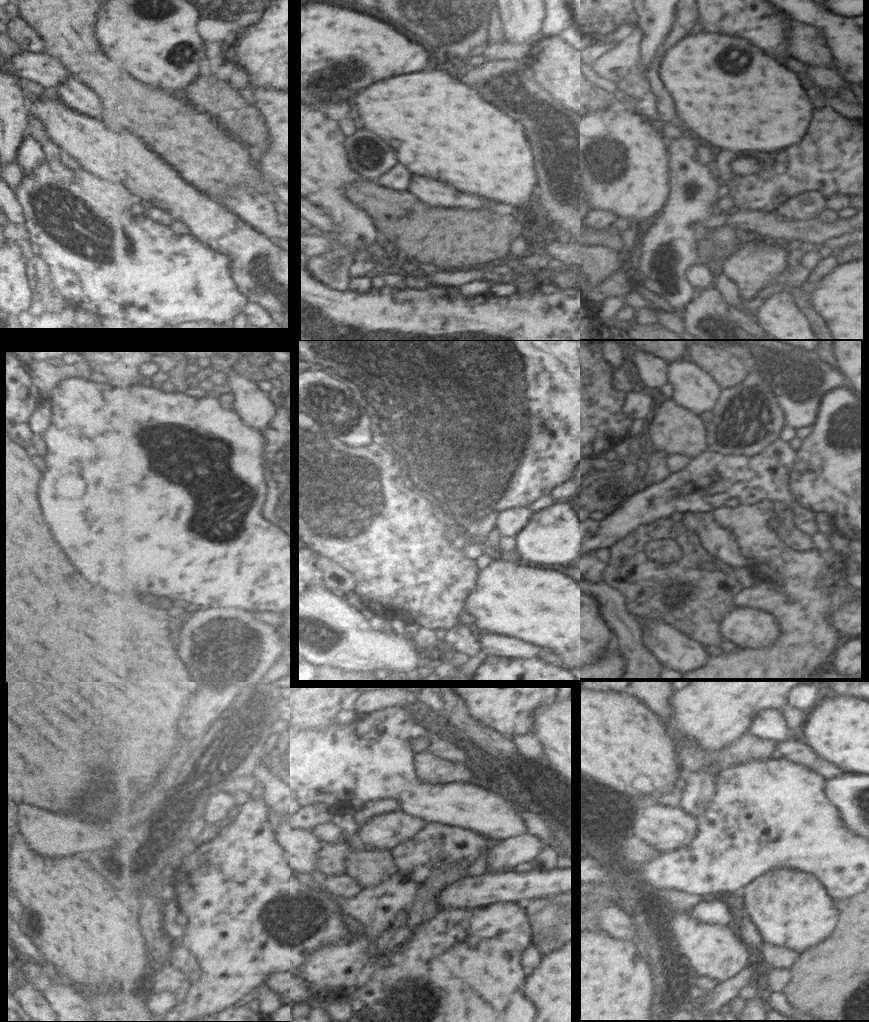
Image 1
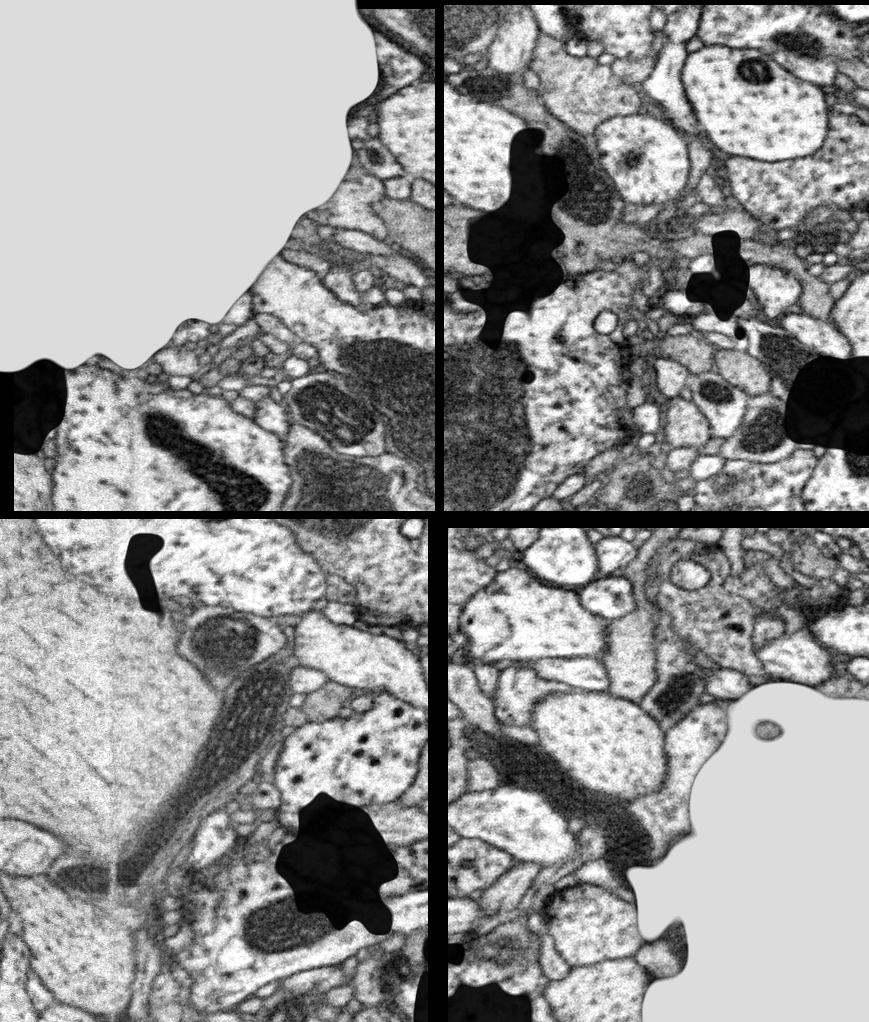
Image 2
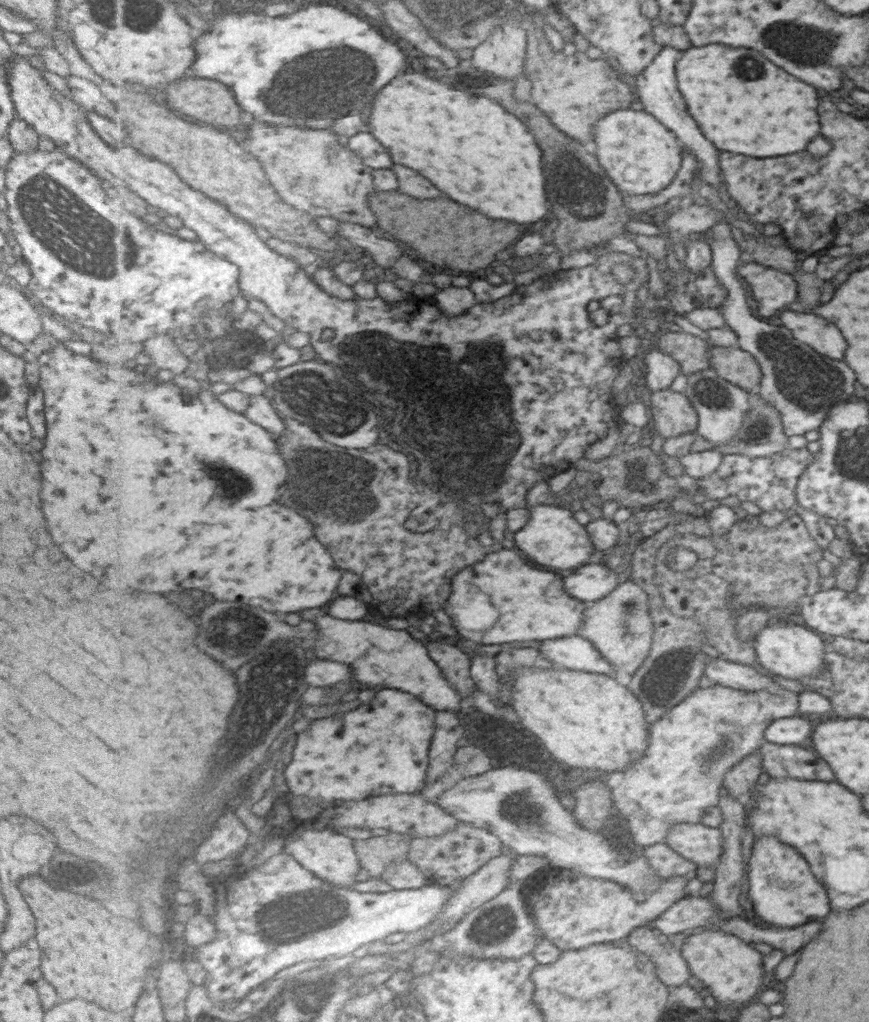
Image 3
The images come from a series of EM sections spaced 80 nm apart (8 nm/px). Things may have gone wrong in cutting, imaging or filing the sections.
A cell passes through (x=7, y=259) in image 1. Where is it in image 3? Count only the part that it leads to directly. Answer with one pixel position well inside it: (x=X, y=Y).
(x=10, y=311)

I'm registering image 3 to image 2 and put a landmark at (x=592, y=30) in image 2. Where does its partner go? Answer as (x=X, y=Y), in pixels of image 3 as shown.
(x=583, y=26)

